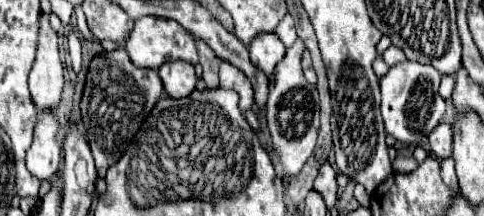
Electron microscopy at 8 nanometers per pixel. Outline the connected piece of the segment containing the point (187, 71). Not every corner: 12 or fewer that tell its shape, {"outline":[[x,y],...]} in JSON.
{"outline":[[165,62],[157,72],[173,98],[189,96],[197,76],[189,62]]}

